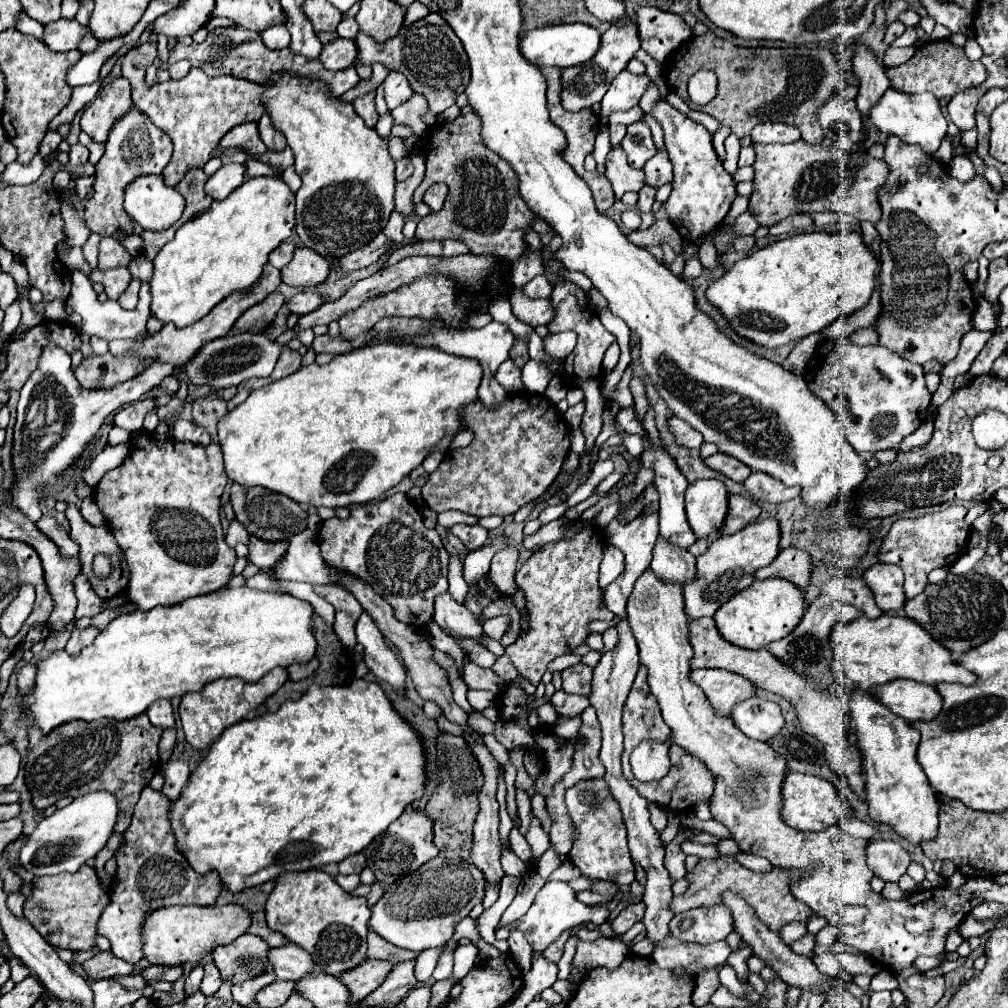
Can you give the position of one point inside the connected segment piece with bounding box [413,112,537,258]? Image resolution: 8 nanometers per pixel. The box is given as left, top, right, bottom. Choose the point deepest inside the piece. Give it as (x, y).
(484, 209)

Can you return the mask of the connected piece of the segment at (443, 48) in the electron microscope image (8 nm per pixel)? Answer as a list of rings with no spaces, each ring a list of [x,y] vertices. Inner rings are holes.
[[[431,12],[429,16],[413,22],[411,26],[403,26],[395,38],[389,38],[385,44],[377,44],[373,38],[365,36],[363,32],[357,34],[357,60],[353,66],[361,64],[375,64],[381,62],[389,70],[401,72],[415,92],[421,92],[429,100],[429,112],[437,118],[443,110],[455,104],[457,96],[469,84],[469,60],[463,50],[461,40],[457,34],[445,24],[445,20]]]

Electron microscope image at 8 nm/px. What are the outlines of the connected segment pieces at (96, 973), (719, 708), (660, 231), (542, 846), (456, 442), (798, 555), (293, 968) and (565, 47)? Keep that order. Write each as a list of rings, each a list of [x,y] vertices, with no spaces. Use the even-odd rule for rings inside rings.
[[[97,952],[91,960],[83,962],[83,968],[91,976],[91,980],[99,980],[115,974],[131,974],[135,966],[117,958],[113,952]]]
[[[717,668],[691,670],[689,678],[693,684],[697,684],[705,692],[715,714],[723,718],[731,718],[731,712],[739,702],[757,696],[757,686],[735,672],[717,670]]]
[[[663,208],[657,212],[655,224],[649,226],[647,230],[633,230],[629,234],[629,242],[635,246],[641,246],[641,248],[669,244],[675,250],[675,254],[681,254],[681,250],[683,250],[683,238],[677,232],[677,228],[669,222]]]
[[[531,814],[531,828],[529,828],[529,832],[527,832],[525,838],[527,838],[527,842],[529,842],[531,850],[533,850],[535,860],[541,860],[541,856],[549,850],[549,834],[545,834],[541,830],[539,820],[533,814]]]
[[[463,430],[459,432],[455,438],[453,439],[453,442],[451,442],[450,450],[455,450],[457,448],[463,448],[468,446],[474,438],[474,435],[471,431]]]
[[[785,548],[781,550],[781,554],[777,556],[777,560],[773,560],[769,566],[757,570],[757,578],[785,578],[791,580],[793,584],[797,584],[799,588],[805,588],[811,580],[811,556],[805,550],[799,548]]]
[[[289,944],[283,948],[271,948],[269,960],[273,964],[277,978],[281,980],[299,982],[303,976],[315,970],[315,962],[311,960],[311,956],[305,950],[301,950],[297,944]]]
[[[579,22],[529,30],[521,38],[521,54],[525,54],[525,58],[531,60],[535,66],[557,66],[557,68],[577,66],[591,60],[597,54],[599,46],[601,46],[601,34],[597,32],[597,28]]]

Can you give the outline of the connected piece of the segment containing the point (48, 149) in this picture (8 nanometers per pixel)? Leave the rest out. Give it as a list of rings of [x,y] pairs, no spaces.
[[[47,132],[45,134],[45,138],[43,138],[43,142],[41,142],[41,148],[39,148],[39,154],[45,158],[45,156],[49,156],[53,150],[57,150],[57,146],[59,146],[59,142],[63,140],[63,136],[59,134],[59,132]]]

